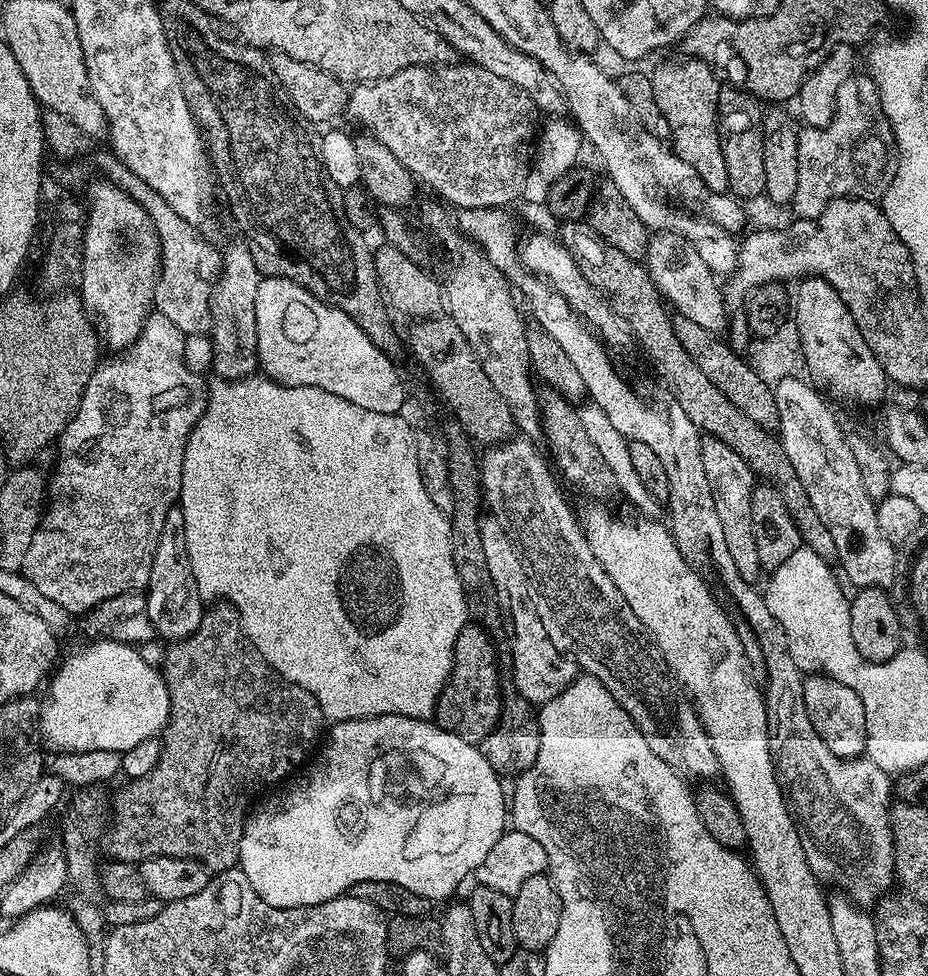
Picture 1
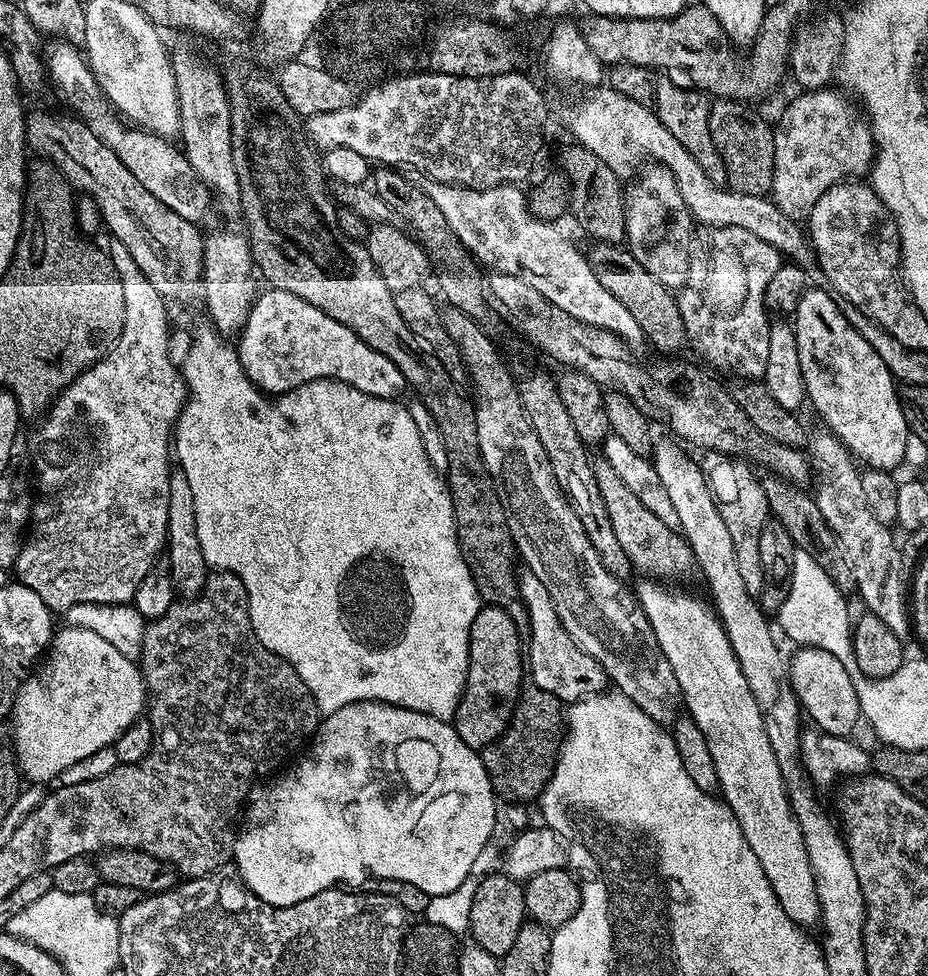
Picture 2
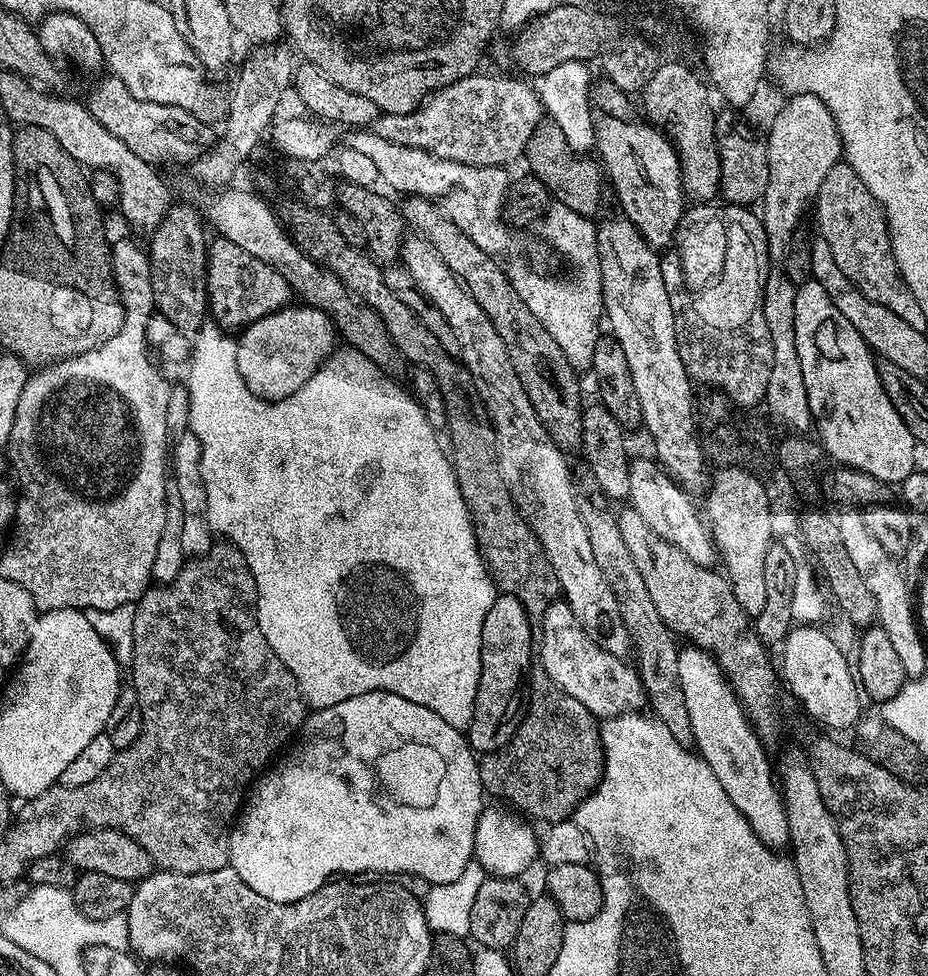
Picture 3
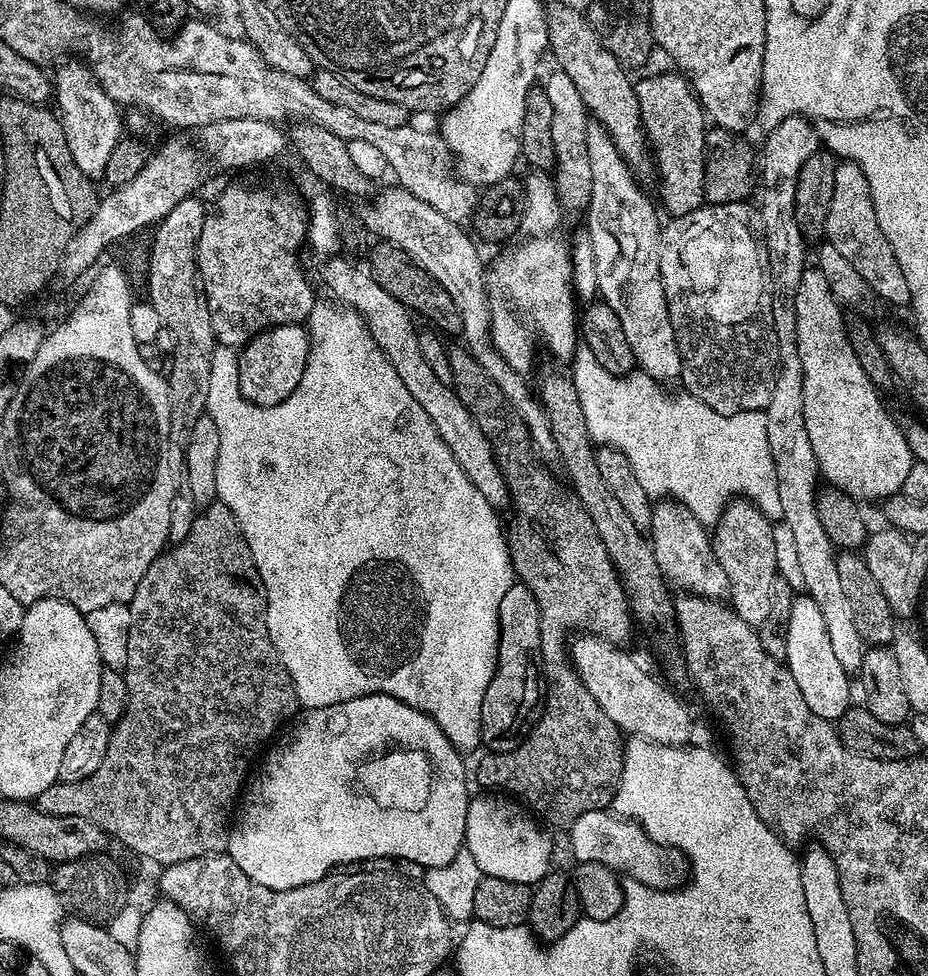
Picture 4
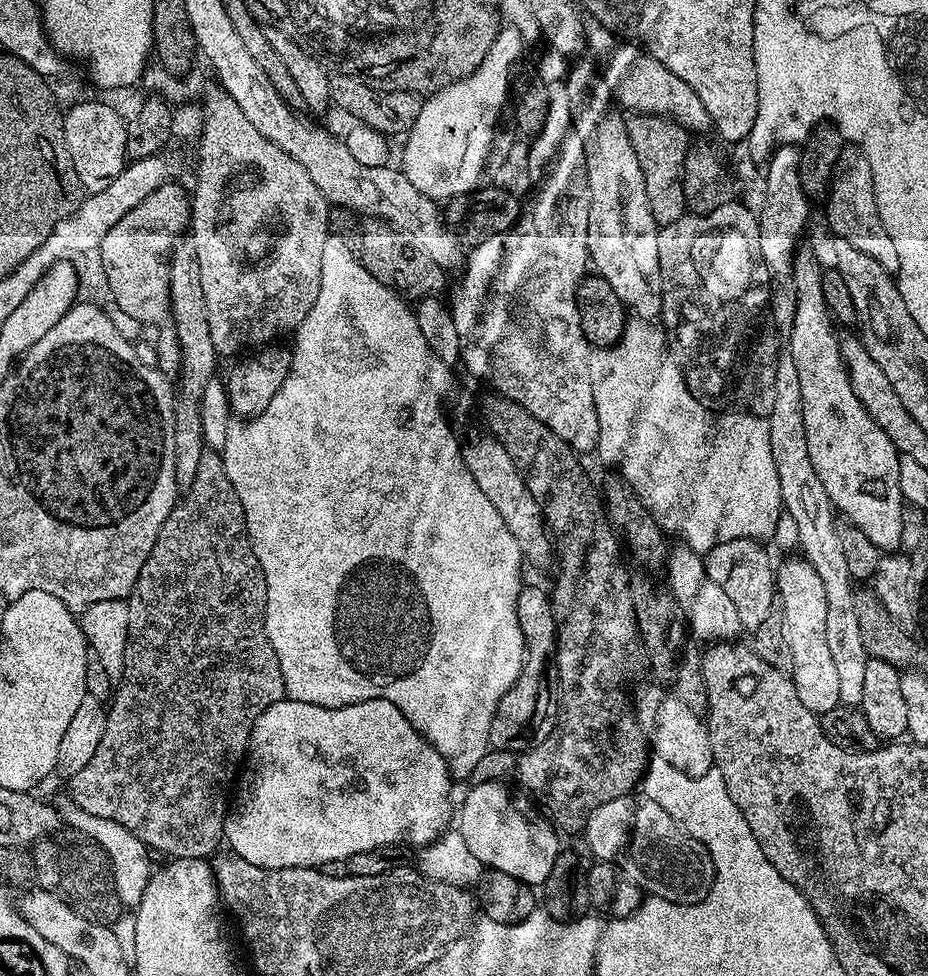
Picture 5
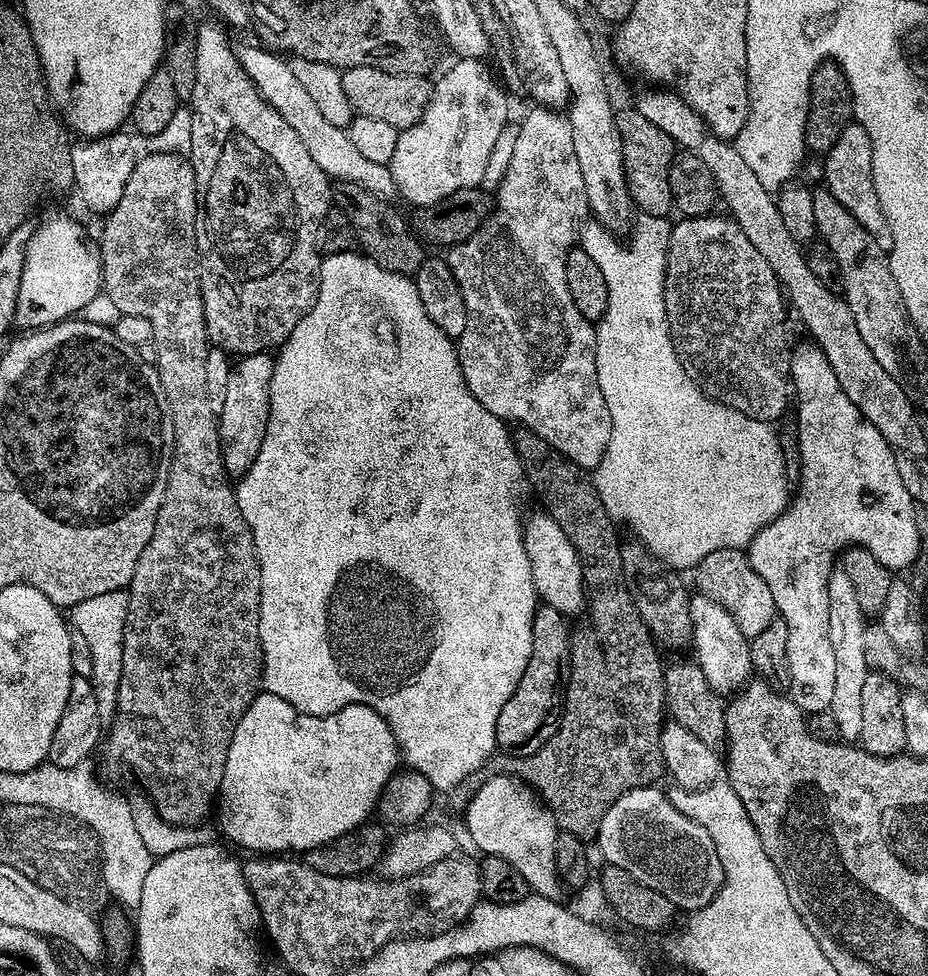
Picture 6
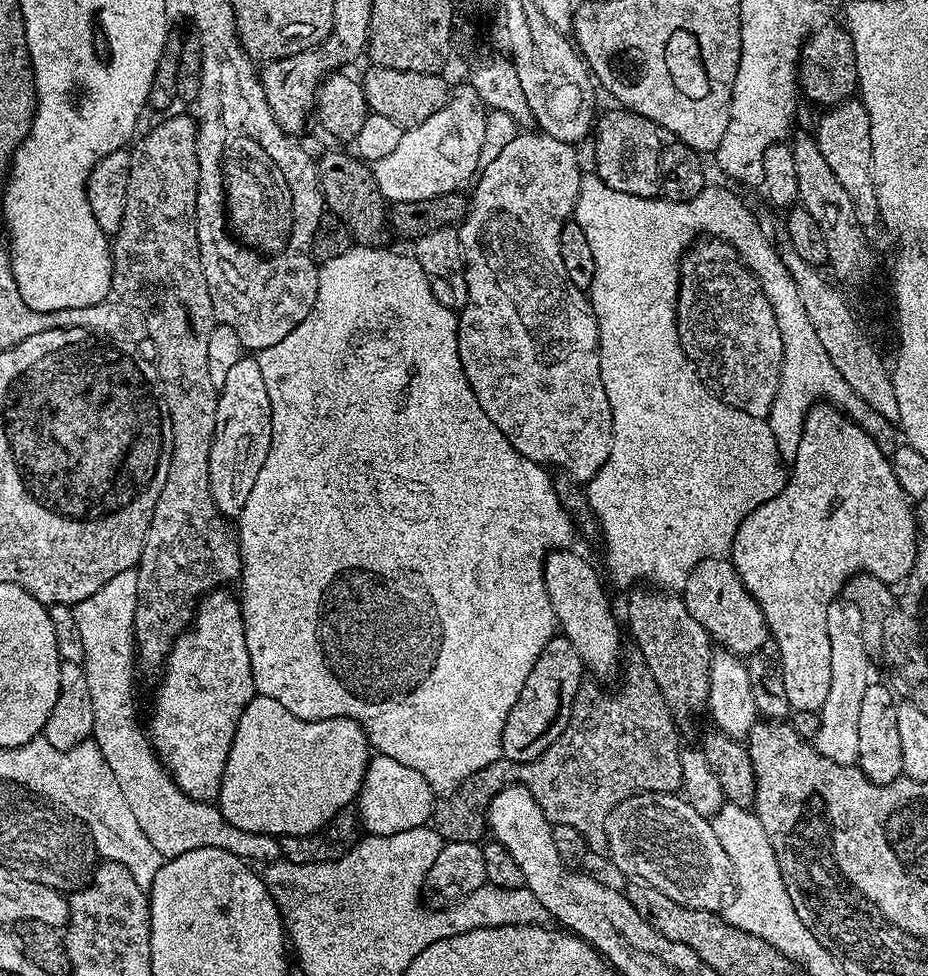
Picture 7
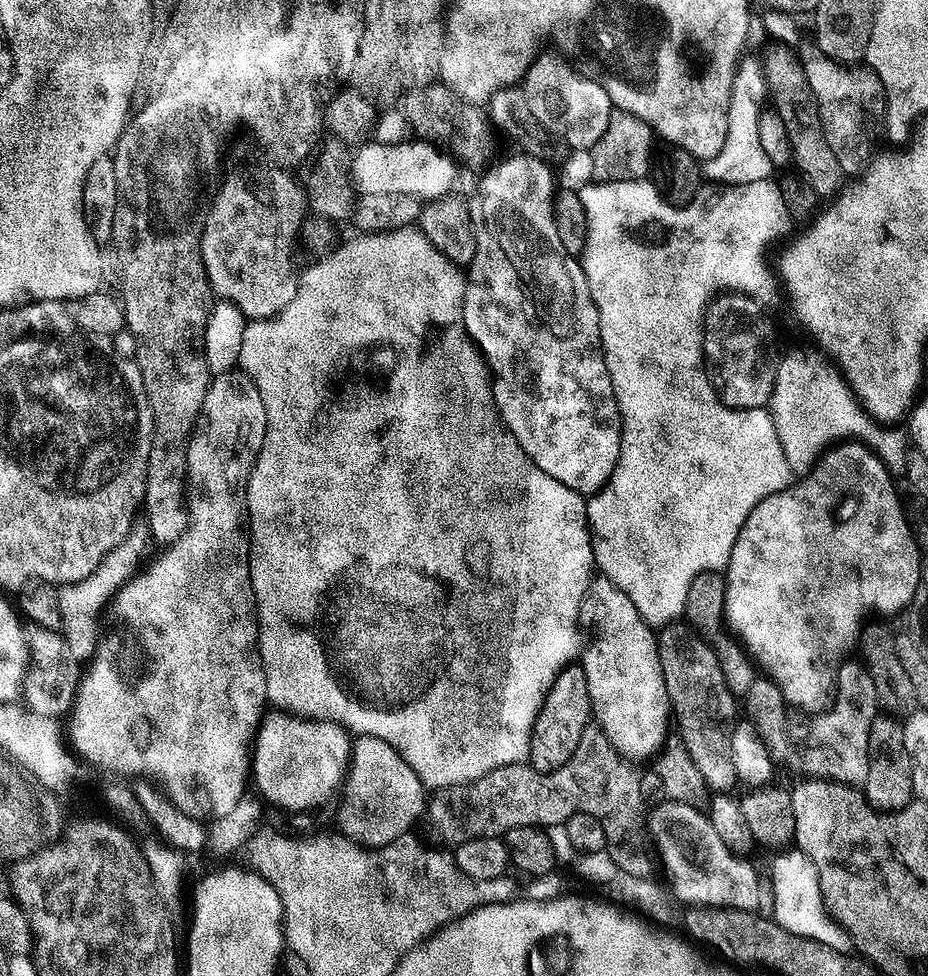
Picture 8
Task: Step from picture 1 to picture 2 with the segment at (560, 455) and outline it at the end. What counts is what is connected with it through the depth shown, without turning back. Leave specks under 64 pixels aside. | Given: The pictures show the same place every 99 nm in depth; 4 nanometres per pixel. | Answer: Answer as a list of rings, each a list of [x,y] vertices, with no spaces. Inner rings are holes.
[[[602,458],[592,460],[594,482],[598,482],[598,494],[602,494],[602,502],[606,506],[606,514],[610,518],[610,526],[614,526],[614,534],[618,538],[618,546],[626,550],[626,558],[633,569],[643,577],[657,582],[668,582],[671,576],[680,576],[683,572],[693,571],[694,561],[688,541],[676,528],[666,526],[662,518],[658,518],[651,510],[646,510],[632,491],[622,482],[621,476]]]

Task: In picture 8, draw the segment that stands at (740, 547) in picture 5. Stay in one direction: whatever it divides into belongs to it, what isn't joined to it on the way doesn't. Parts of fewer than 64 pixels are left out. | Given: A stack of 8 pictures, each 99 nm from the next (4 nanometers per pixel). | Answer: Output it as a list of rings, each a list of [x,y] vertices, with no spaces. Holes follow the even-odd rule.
[[[718,572],[698,574],[694,578],[694,582],[690,582],[690,594],[686,594],[684,616],[687,623],[695,628],[714,650],[714,654],[718,658],[718,666],[722,666],[722,674],[728,689],[734,694],[743,694],[750,690],[750,682],[756,680],[758,672],[744,645],[726,627],[724,618],[724,581],[725,577]]]

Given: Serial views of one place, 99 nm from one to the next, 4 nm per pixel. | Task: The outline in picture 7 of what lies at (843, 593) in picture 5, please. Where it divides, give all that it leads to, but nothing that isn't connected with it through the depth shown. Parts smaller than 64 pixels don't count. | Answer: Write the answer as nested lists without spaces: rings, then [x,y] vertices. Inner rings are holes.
[[[837,598],[828,607],[826,630],[830,634],[830,694],[820,707],[818,738],[814,741],[817,752],[839,764],[856,764],[858,761],[858,714],[862,698],[870,683],[868,660],[870,654],[862,642],[858,610],[847,599]]]

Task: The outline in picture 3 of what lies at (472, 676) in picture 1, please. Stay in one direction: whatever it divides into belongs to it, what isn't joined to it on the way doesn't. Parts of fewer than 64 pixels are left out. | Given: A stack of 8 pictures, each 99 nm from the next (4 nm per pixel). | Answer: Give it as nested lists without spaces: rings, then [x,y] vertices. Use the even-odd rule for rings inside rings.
[[[511,594],[497,595],[496,601],[490,606],[490,610],[486,610],[486,622],[482,622],[482,670],[480,671],[480,677],[478,678],[478,694],[474,698],[474,714],[470,718],[468,727],[466,729],[466,735],[468,738],[468,745],[472,747],[472,751],[477,754],[483,754],[486,752],[493,752],[498,750],[505,742],[507,742],[513,734],[518,730],[520,725],[520,717],[526,707],[526,683],[524,679],[530,676],[530,673],[534,668],[534,634],[530,630],[530,622],[528,621],[528,615],[524,609],[524,603],[520,601],[516,596]]]

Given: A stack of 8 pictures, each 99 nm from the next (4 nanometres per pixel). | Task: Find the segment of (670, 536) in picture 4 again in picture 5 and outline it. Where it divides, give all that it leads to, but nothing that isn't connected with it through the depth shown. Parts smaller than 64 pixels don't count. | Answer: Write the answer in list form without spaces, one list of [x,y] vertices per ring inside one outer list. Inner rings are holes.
[[[676,546],[669,551],[666,561],[666,587],[678,602],[680,612],[690,629],[691,635],[700,642],[732,642],[741,635],[742,629],[738,618],[738,609],[718,585],[706,574],[704,557],[701,553],[683,546]]]

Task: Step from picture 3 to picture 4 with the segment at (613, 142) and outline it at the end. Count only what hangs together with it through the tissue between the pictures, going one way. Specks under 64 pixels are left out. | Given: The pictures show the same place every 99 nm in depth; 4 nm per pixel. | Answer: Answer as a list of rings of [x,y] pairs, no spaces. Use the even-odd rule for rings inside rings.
[[[549,3],[546,11],[548,48],[550,56],[552,52],[556,59],[555,67],[565,72],[574,86],[578,86],[578,94],[582,94],[582,102],[588,107],[591,119],[607,130],[614,146],[618,146],[622,158],[631,166],[637,180],[647,182],[648,179],[653,179],[656,176],[656,165],[648,138],[644,134],[633,77],[628,77],[631,75],[624,65],[606,50],[606,46],[602,46],[598,34],[581,9],[579,12],[568,4]]]

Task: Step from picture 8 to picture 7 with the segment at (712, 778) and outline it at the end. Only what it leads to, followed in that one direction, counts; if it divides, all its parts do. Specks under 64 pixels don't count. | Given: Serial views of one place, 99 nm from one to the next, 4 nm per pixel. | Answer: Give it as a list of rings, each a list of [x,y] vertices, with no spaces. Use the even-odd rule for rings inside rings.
[[[636,586],[631,589],[632,592],[628,596],[628,624],[626,620],[626,628],[632,631],[632,636],[636,639],[636,648],[639,659],[644,661],[644,665],[650,670],[650,674],[654,674],[654,682],[658,682],[658,690],[662,690],[662,694],[666,698],[668,708],[672,711],[673,717],[677,721],[683,722],[691,718],[695,712],[704,712],[708,707],[708,695],[710,694],[710,662],[712,661],[712,654],[714,651],[714,641],[708,635],[706,629],[700,625],[695,618],[690,618],[690,610],[686,610],[683,599],[679,595],[673,594],[667,590],[657,590],[652,586]]]

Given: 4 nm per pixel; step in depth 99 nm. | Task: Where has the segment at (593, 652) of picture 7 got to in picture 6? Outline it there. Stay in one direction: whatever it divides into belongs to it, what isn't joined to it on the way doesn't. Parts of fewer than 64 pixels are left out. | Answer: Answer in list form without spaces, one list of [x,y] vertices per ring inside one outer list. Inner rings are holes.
[[[537,510],[529,520],[527,517],[523,521],[522,527],[524,549],[526,558],[530,558],[530,574],[537,597],[566,617],[575,618],[579,612],[581,615],[586,608],[582,565],[574,546],[570,546],[570,538],[562,534],[562,526],[558,526],[558,522],[554,522],[554,518],[547,512]]]

